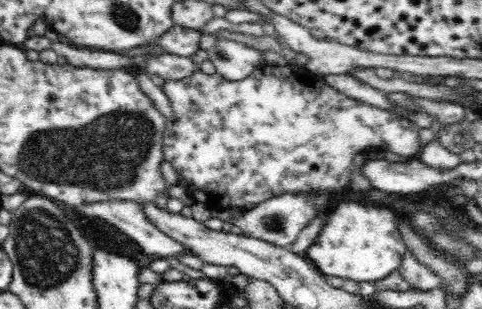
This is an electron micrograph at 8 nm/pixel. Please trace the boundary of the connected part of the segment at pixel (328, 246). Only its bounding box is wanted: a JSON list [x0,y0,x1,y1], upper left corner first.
[305,201,407,283]

